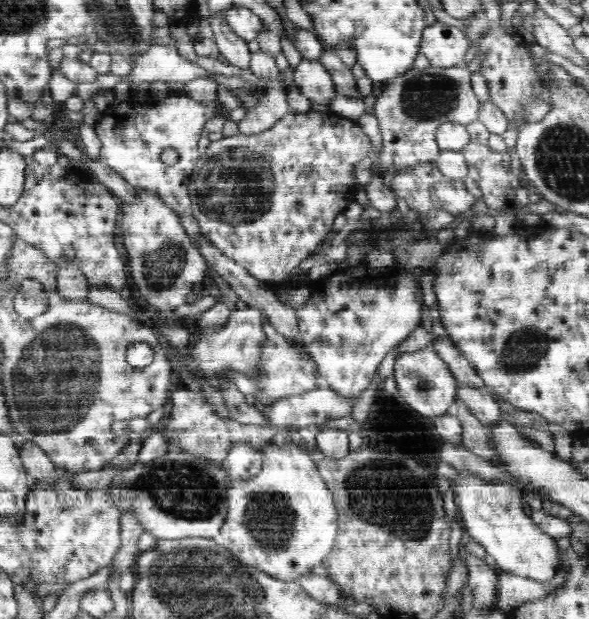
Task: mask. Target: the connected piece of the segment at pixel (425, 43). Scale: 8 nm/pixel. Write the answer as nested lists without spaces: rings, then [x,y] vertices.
[[[436,21],[423,30],[421,54],[432,67],[453,68],[463,64],[469,46],[465,33],[457,27]]]

